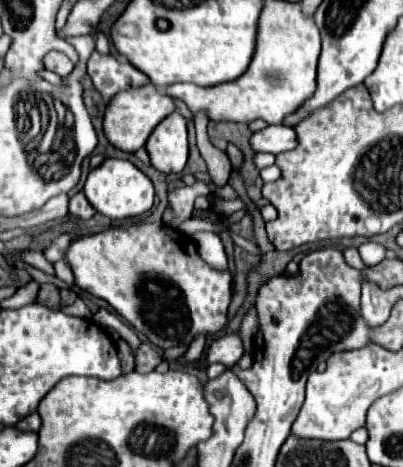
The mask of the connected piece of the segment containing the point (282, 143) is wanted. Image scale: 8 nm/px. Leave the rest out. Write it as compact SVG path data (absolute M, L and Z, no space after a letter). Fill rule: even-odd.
M268 125L262 131L252 133L250 137L250 147L254 151L262 151L262 153L282 153L282 151L290 151L296 147L296 133L290 127L284 125Z

